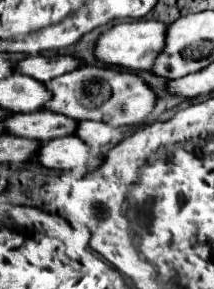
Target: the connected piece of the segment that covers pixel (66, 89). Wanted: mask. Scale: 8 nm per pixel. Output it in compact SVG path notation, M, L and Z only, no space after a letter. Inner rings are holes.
M85 65L67 75L61 75L59 79L51 79L47 87L53 95L51 101L45 105L47 109L69 115L79 121L103 121L113 127L143 123L157 103L157 93L151 89L147 81L143 81L133 71L123 71L115 67Z

